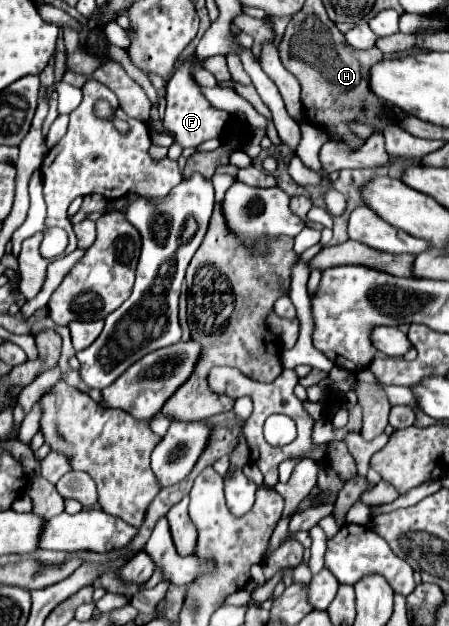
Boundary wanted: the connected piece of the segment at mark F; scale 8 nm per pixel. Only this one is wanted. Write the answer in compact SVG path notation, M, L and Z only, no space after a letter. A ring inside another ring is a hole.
M192 54L168 80L166 84L166 114L164 114L164 128L174 136L174 142L182 148L196 148L210 138L220 138L226 130L230 114L224 110L214 108L206 96L202 94L198 82L194 80L192 66L196 64L196 56Z

